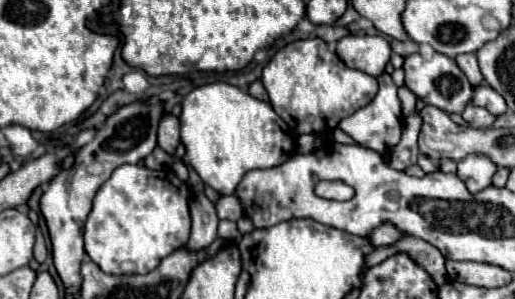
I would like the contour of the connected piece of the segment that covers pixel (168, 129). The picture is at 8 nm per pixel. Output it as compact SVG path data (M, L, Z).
M167 114L167 118L163 118L163 122L159 124L159 134L157 134L157 142L159 148L163 148L167 154L175 154L177 146L179 146L179 120L171 114Z

